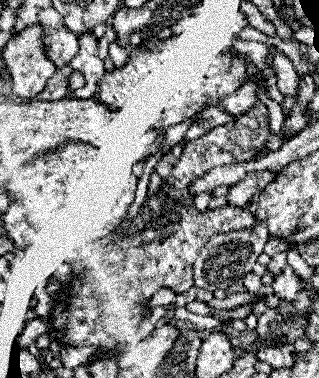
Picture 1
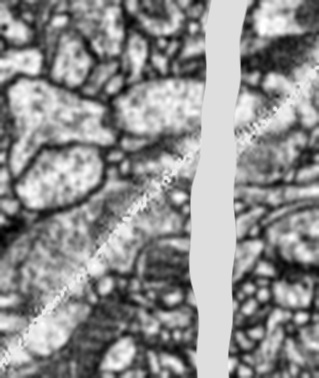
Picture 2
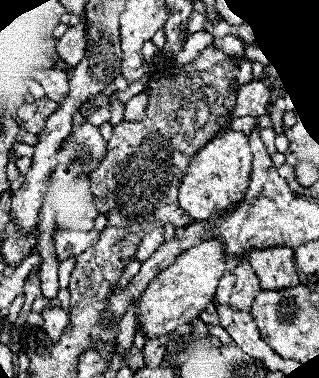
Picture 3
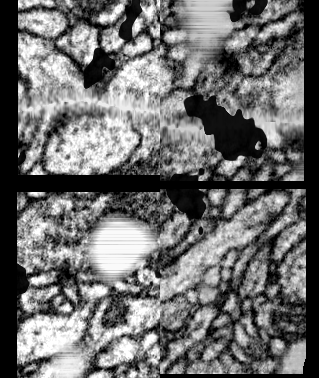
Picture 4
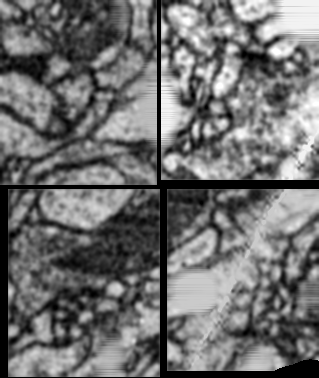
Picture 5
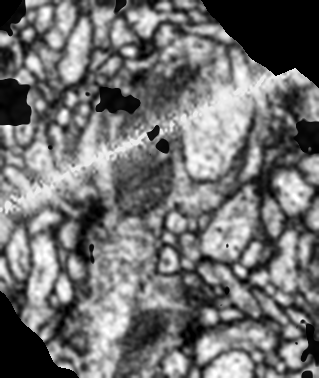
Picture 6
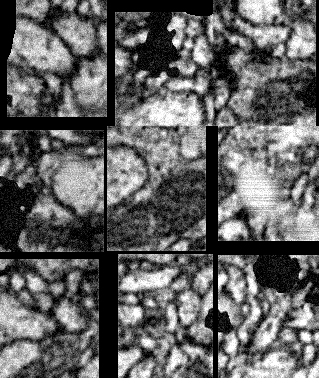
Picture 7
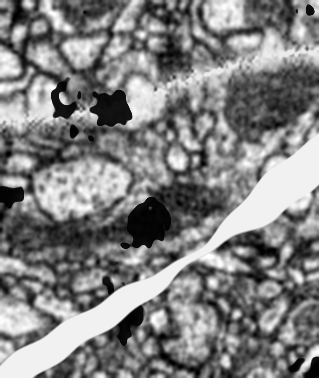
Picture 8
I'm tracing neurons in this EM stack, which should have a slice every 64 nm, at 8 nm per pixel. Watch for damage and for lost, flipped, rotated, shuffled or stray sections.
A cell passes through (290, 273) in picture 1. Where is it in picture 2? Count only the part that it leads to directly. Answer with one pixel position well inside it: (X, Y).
(256, 332)

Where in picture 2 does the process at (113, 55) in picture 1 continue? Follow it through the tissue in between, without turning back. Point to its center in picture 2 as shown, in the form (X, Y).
(162, 64)

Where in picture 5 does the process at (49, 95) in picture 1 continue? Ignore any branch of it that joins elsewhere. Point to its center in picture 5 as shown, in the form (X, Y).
(130, 65)

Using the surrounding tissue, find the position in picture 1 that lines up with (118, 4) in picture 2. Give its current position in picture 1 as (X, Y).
(52, 8)

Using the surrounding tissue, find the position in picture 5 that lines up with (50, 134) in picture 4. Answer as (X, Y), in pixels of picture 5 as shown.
(36, 178)

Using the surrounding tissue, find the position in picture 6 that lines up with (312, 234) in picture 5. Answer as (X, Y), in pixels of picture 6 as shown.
(19, 243)

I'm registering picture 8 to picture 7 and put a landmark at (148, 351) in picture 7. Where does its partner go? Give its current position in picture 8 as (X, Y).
(128, 369)

